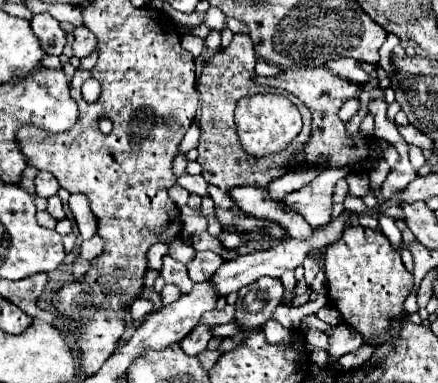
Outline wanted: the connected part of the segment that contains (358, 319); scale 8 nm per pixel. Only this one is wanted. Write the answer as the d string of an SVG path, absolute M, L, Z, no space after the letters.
M348 226L340 240L326 248L324 272L328 278L330 302L340 310L344 324L360 332L364 340L378 336L378 344L386 342L390 320L406 316L402 302L410 294L414 282L414 276L406 272L402 258L390 246L390 240L378 230Z

